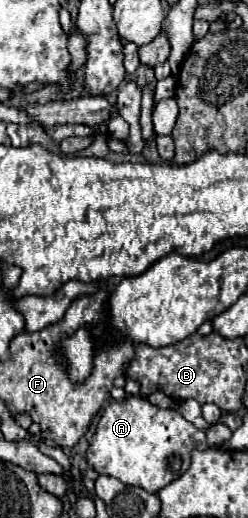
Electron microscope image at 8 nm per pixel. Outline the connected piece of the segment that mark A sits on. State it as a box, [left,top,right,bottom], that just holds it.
[86,395,208,493]

